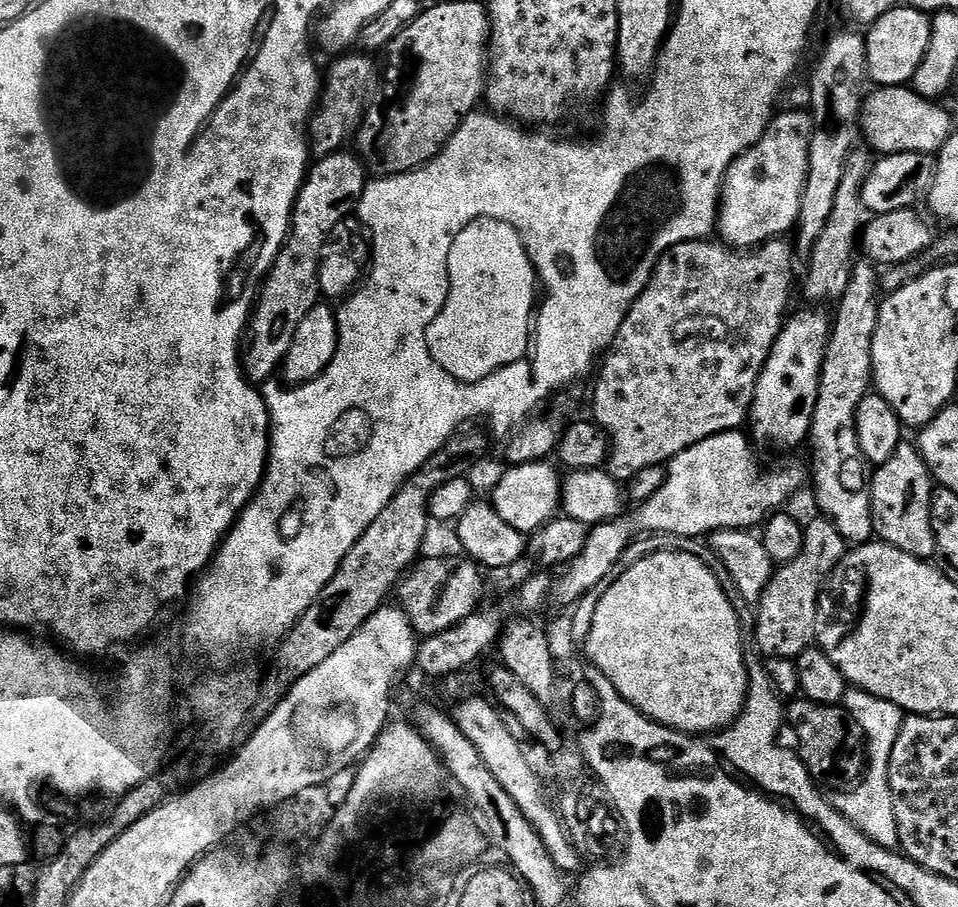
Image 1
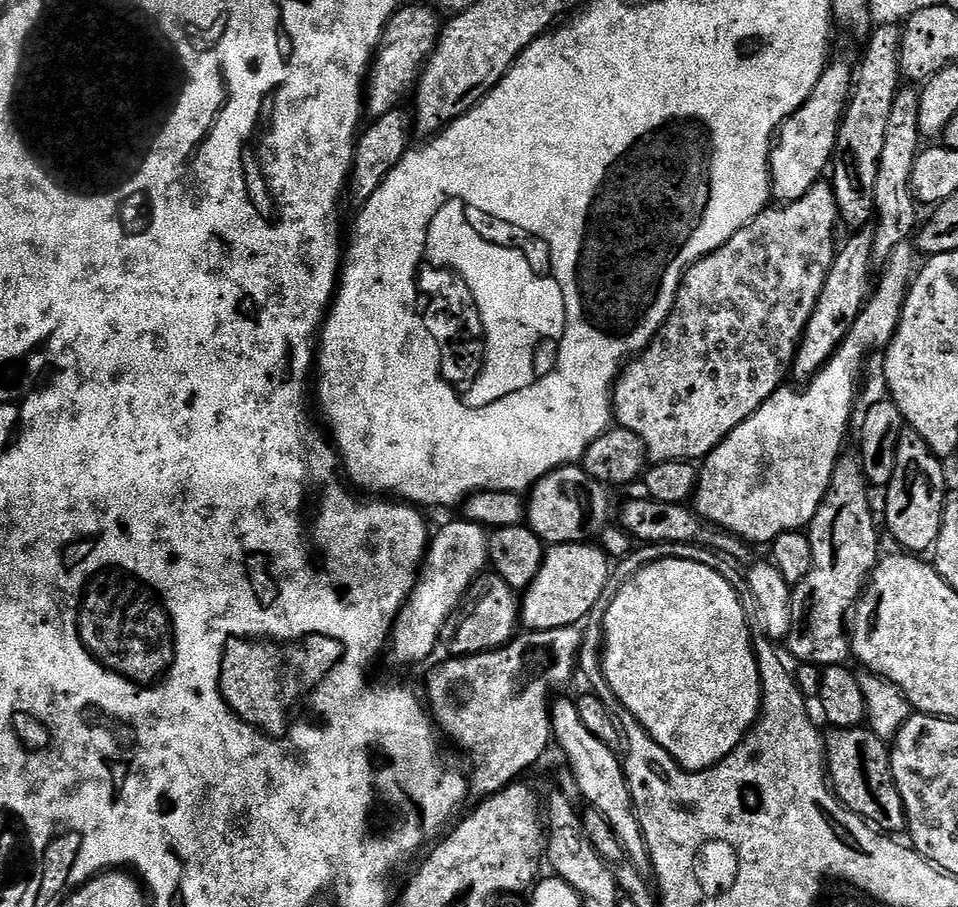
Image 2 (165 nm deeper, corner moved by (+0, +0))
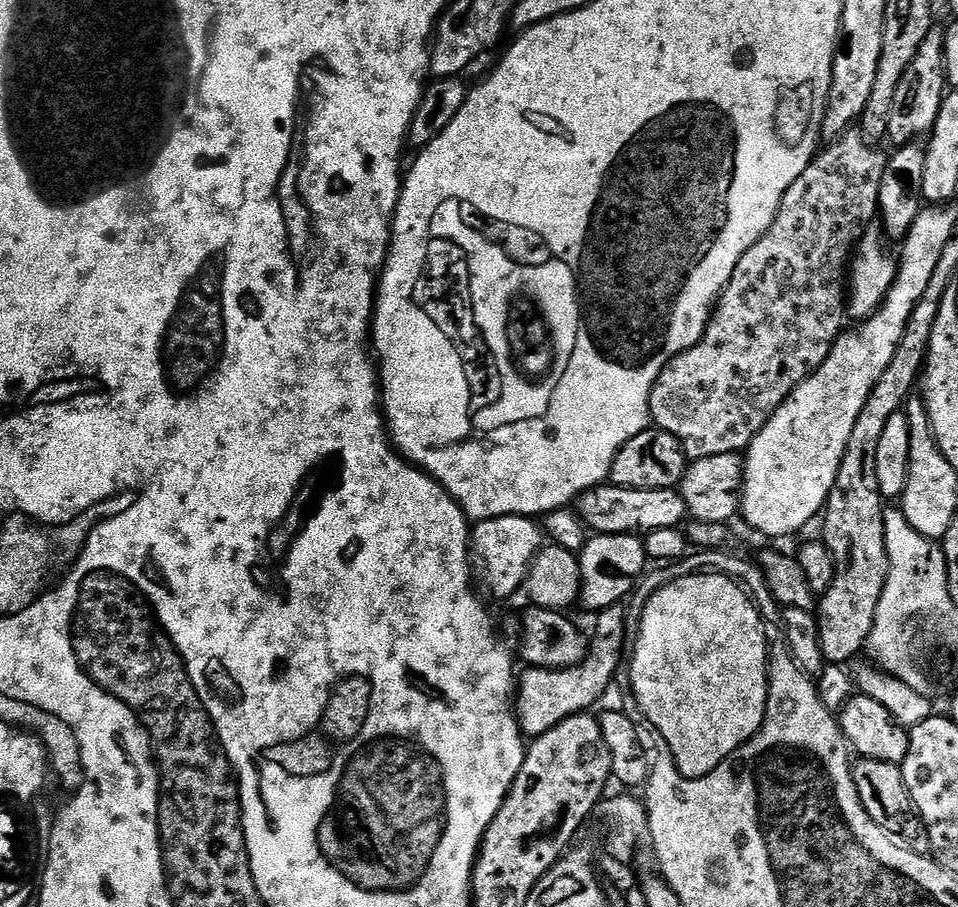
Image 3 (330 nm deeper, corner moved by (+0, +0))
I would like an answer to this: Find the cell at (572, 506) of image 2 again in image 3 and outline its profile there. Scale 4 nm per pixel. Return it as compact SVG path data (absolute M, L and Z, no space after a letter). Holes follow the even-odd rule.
M611 482L583 492L575 501L574 511L596 534L647 534L656 530L680 528L689 519L686 502L676 488L634 490Z

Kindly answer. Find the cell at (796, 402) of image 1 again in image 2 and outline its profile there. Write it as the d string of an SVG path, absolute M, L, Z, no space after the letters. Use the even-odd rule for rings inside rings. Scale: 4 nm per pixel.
M856 230L851 233L848 241L839 245L834 262L830 266L830 274L826 274L826 286L822 286L822 294L818 294L818 302L814 306L814 314L810 314L810 322L806 322L806 328L800 339L800 345L796 351L796 357L792 363L791 379L797 380L797 385L803 386L809 380L821 372L826 362L836 353L838 346L848 337L848 331L854 326L858 314L870 295L870 283L868 279L872 276L872 232L868 230Z

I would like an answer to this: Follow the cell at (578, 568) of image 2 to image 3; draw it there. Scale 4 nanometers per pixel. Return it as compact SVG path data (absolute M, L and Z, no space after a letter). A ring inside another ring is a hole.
M596 534L588 538L580 557L580 599L581 605L599 613L606 608L617 607L627 596L633 595L636 582L644 575L649 557L644 541L636 534Z

